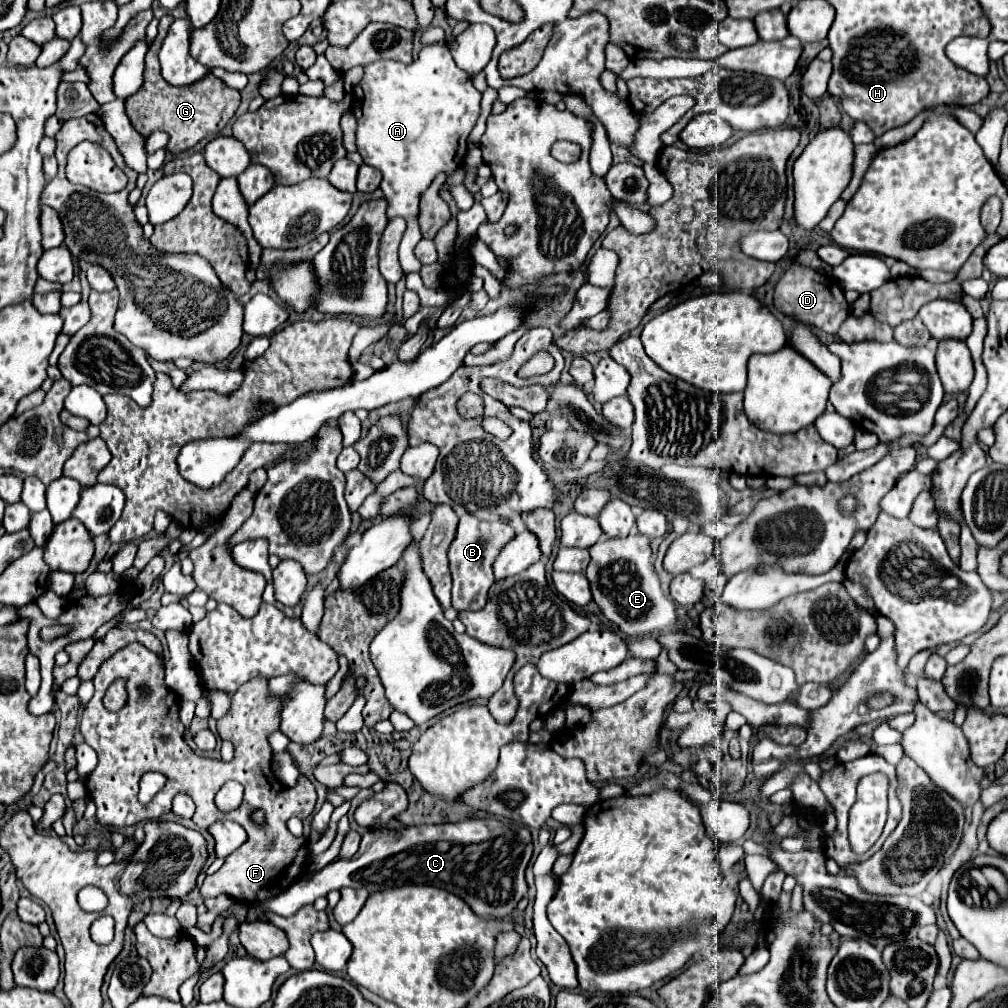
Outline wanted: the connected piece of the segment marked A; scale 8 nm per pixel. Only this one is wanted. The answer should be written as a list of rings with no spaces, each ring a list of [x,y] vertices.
[[[434,43],[426,45],[418,59],[410,65],[398,63],[398,61],[376,61],[364,67],[362,81],[354,87],[354,101],[360,101],[360,113],[358,113],[358,127],[356,127],[356,143],[358,153],[362,155],[366,165],[372,165],[382,171],[382,183],[380,189],[384,191],[384,199],[388,201],[388,219],[404,217],[408,223],[408,231],[399,245],[399,261],[404,273],[418,271],[422,265],[414,257],[414,247],[422,239],[417,215],[419,212],[420,193],[426,191],[432,183],[432,179],[438,173],[454,173],[460,167],[460,137],[464,135],[462,143],[462,159],[466,155],[466,137],[472,131],[478,115],[480,115],[480,99],[482,93],[472,85],[472,79],[456,67],[448,45],[446,43]]]

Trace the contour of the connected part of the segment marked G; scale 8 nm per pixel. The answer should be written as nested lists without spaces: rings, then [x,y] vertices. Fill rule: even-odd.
[[[164,15],[158,25],[158,37],[150,45],[146,53],[146,71],[144,71],[144,85],[140,91],[126,99],[126,113],[136,127],[138,133],[148,137],[154,131],[166,131],[170,135],[170,141],[166,149],[170,153],[184,153],[190,147],[194,147],[200,139],[208,135],[220,133],[226,123],[234,117],[238,105],[240,105],[240,93],[236,89],[230,89],[220,79],[216,79],[212,73],[208,73],[204,79],[186,85],[186,87],[172,87],[168,85],[160,75],[160,63],[158,63],[158,51],[162,47],[162,41],[168,33],[168,27],[172,25],[174,17]]]

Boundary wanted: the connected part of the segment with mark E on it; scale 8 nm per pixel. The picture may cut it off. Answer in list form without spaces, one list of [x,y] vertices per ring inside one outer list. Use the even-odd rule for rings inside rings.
[[[628,535],[622,539],[600,539],[590,547],[590,565],[586,577],[590,581],[594,603],[614,625],[628,637],[662,633],[676,625],[678,613],[672,597],[662,591],[660,579],[652,565],[650,539],[644,535]]]

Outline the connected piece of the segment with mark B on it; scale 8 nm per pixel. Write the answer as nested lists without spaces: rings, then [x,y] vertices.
[[[466,513],[460,517],[456,537],[448,549],[450,573],[454,579],[452,587],[452,607],[456,611],[476,611],[486,605],[488,589],[494,583],[492,563],[498,557],[500,549],[514,537],[514,529],[504,521],[480,521],[476,515]]]

